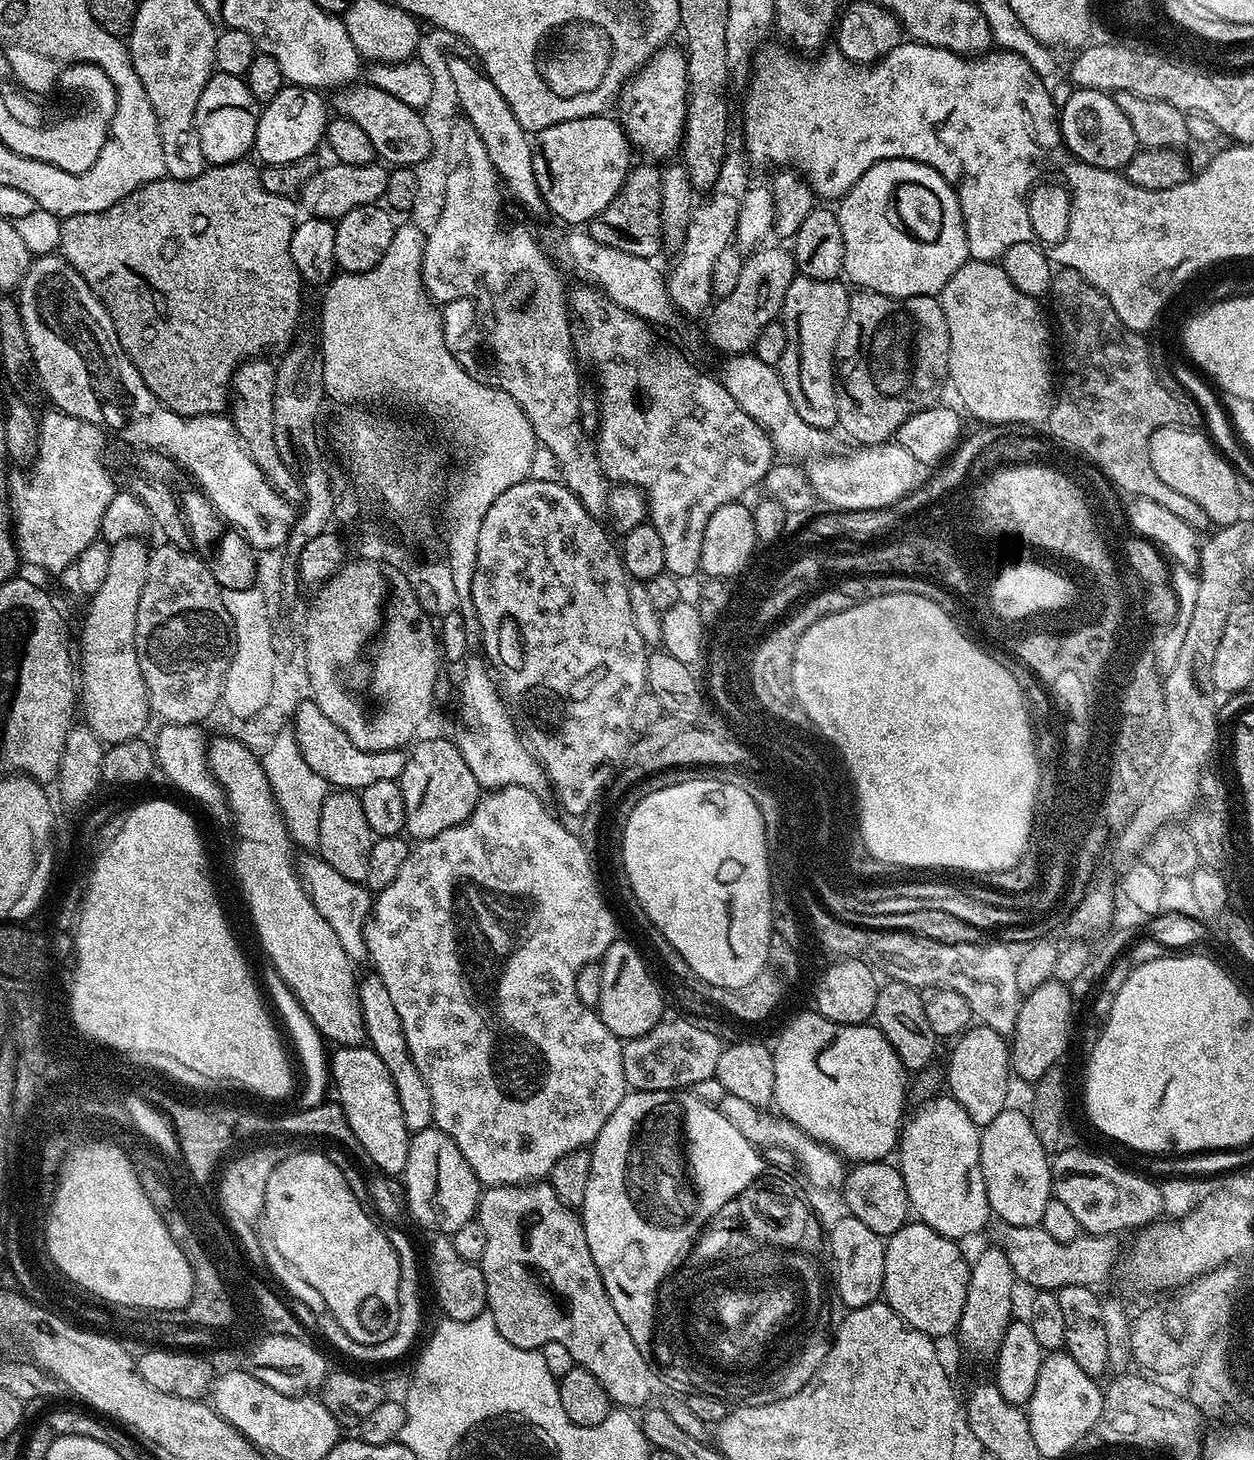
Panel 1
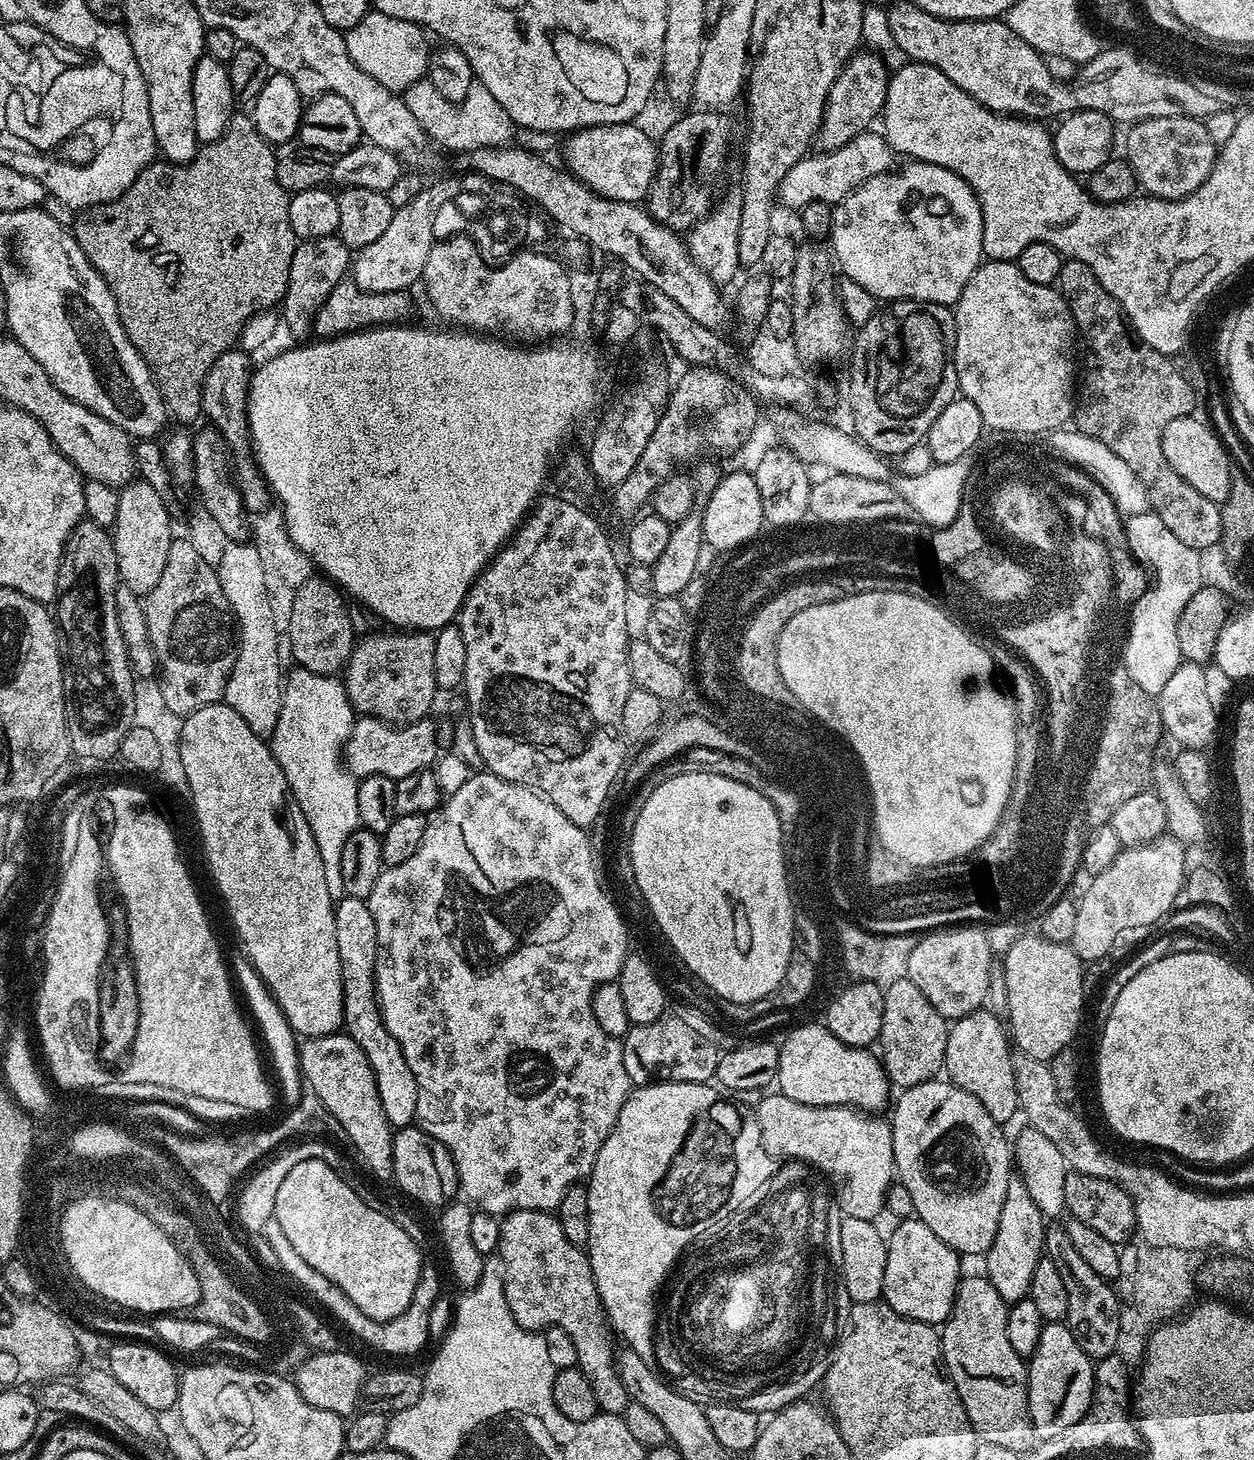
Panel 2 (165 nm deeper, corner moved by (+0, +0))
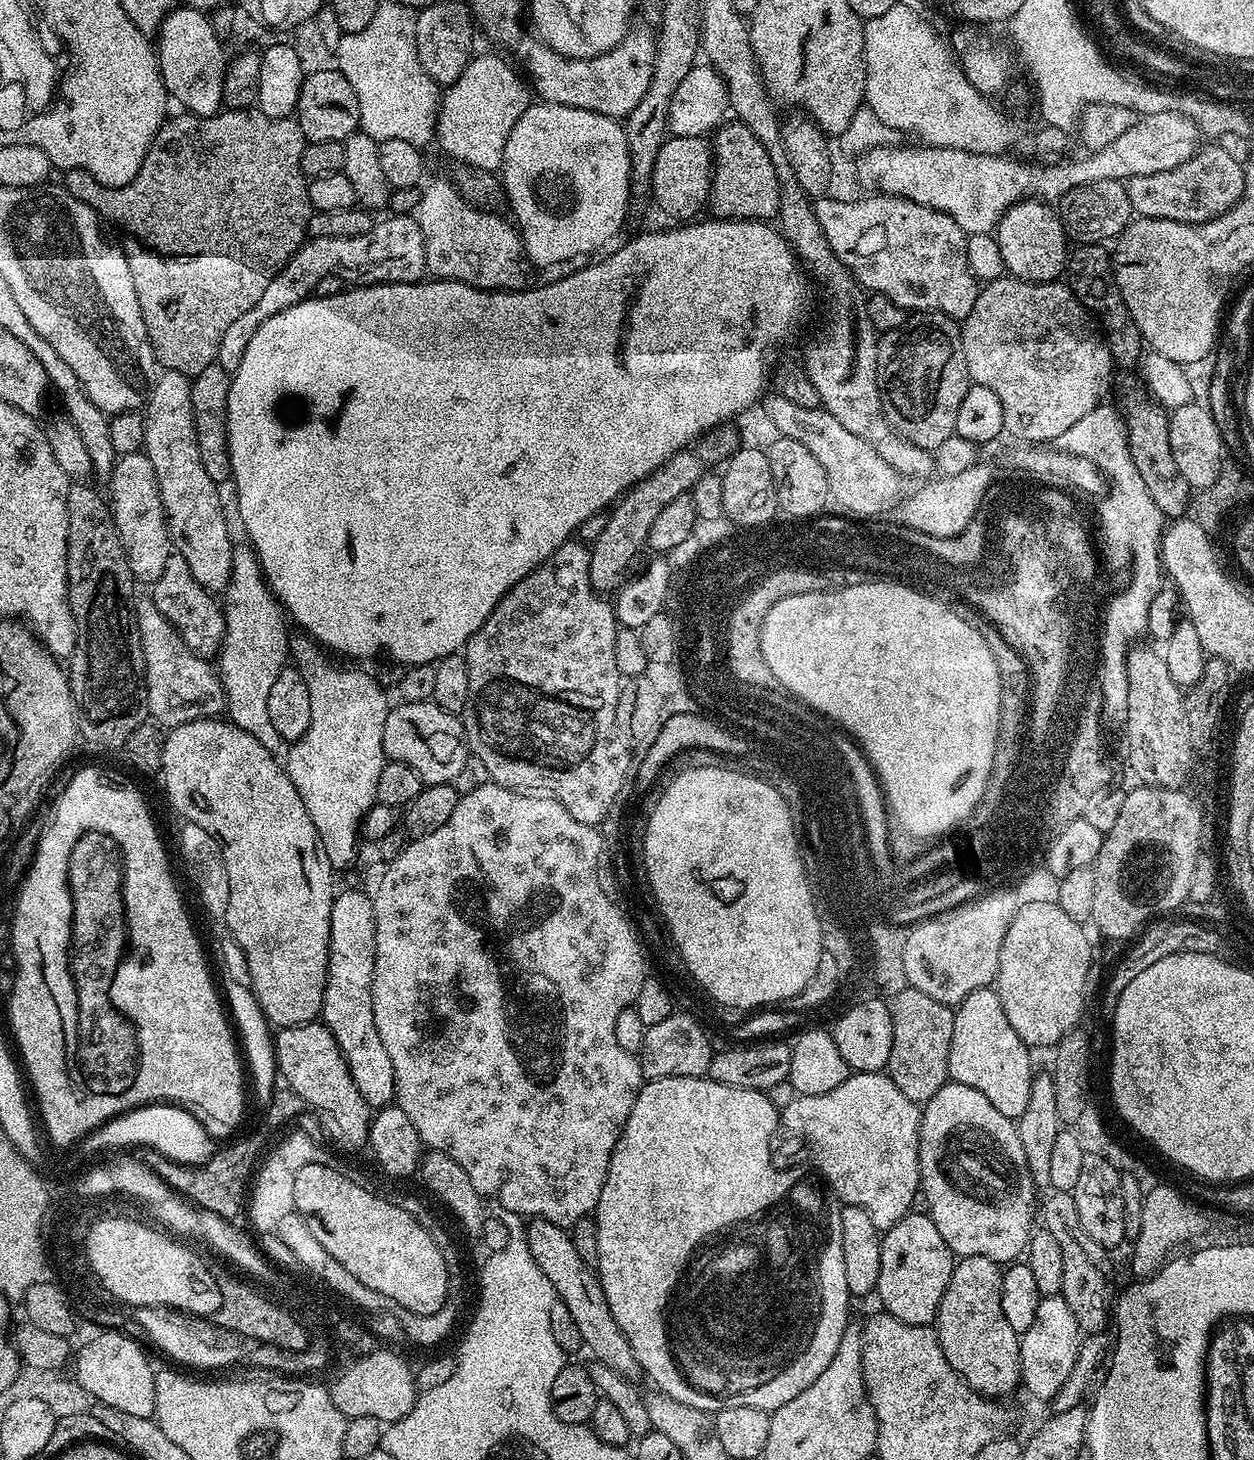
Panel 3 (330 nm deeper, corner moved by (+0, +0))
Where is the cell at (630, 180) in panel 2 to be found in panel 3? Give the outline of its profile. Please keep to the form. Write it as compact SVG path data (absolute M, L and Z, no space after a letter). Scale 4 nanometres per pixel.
M669 135L665 139L654 162L652 174L652 191L655 203L660 203L660 208L669 216L672 222L688 222L699 217L700 211L705 211L708 195L712 192L712 170L714 167L714 157L712 145L704 136L678 137Z

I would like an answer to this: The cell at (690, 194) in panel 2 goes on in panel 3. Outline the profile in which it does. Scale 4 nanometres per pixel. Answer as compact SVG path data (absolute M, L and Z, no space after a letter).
M733 123L720 124L710 140L714 167L707 207L710 212L712 208L713 217L721 220L775 221L779 214L779 182L773 163L749 126Z

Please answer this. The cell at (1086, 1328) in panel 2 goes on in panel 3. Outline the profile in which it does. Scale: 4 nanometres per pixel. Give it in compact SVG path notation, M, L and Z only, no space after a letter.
M1049 1191L1044 1205L1039 1205L1038 1216L1042 1226L1054 1234L1058 1246L1062 1246L1062 1286L1060 1295L1064 1297L1066 1306L1078 1318L1081 1333L1102 1332L1109 1327L1110 1317L1114 1312L1114 1292L1112 1296L1112 1268L1108 1265L1109 1249L1098 1246L1086 1230L1082 1230L1082 1222L1078 1218L1078 1210L1074 1206L1071 1192Z

